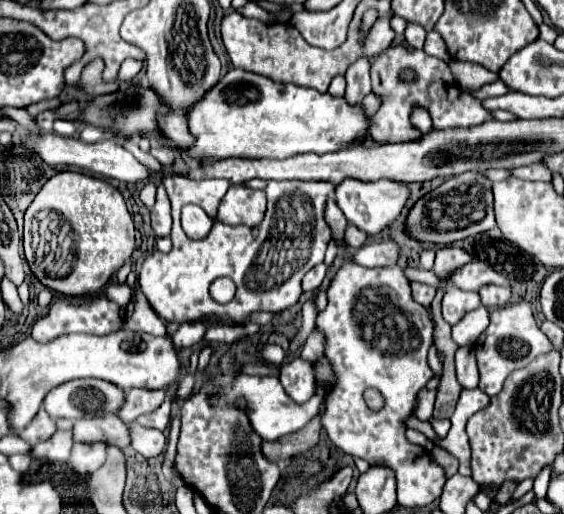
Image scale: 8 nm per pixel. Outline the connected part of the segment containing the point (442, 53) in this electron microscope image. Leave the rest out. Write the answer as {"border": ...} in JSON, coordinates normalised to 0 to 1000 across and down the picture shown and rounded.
{"border":[[[771,58],[757,62],[757,74],[754,74],[754,89],[750,97],[761,105],[761,109],[775,109],[789,121],[796,121],[796,105],[793,105],[793,93],[785,89],[785,78],[778,74],[778,66]]]}

